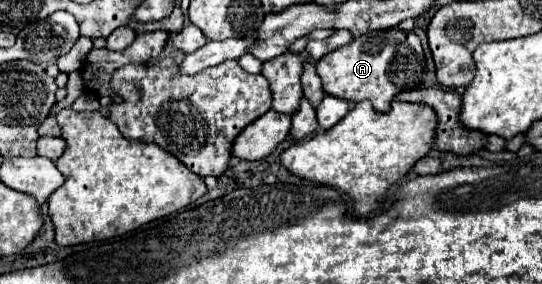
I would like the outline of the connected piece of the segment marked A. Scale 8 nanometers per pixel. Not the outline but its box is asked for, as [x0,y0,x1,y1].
[316,27,426,113]

